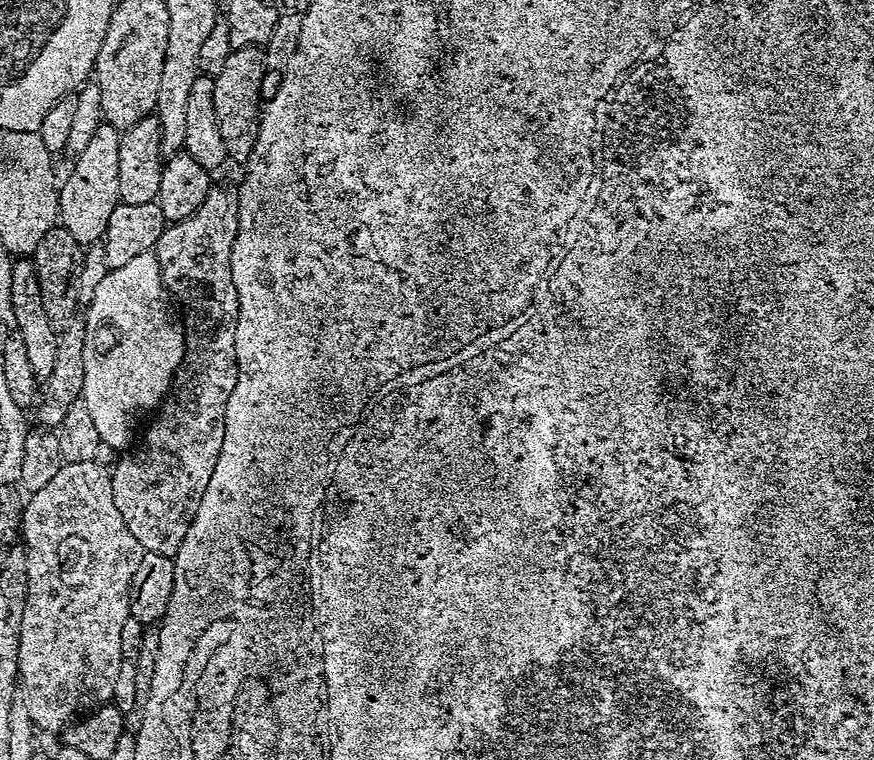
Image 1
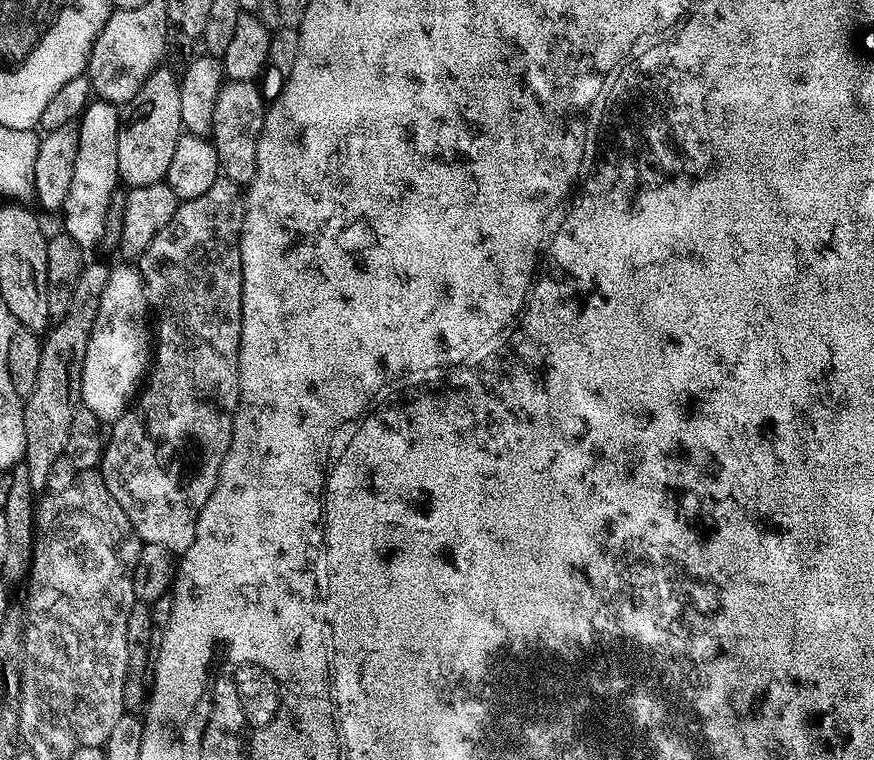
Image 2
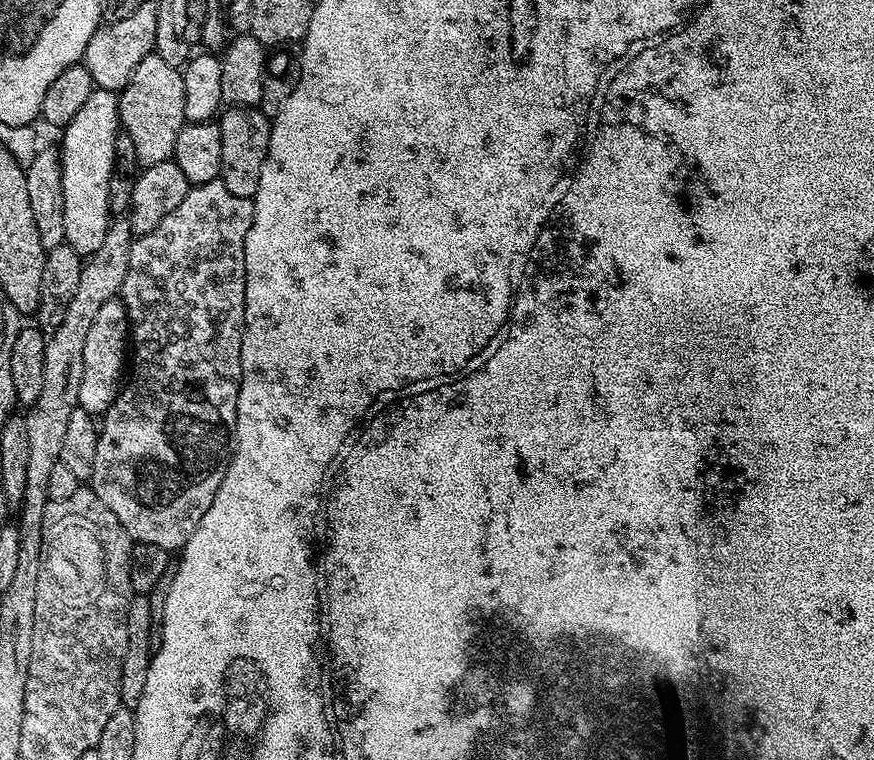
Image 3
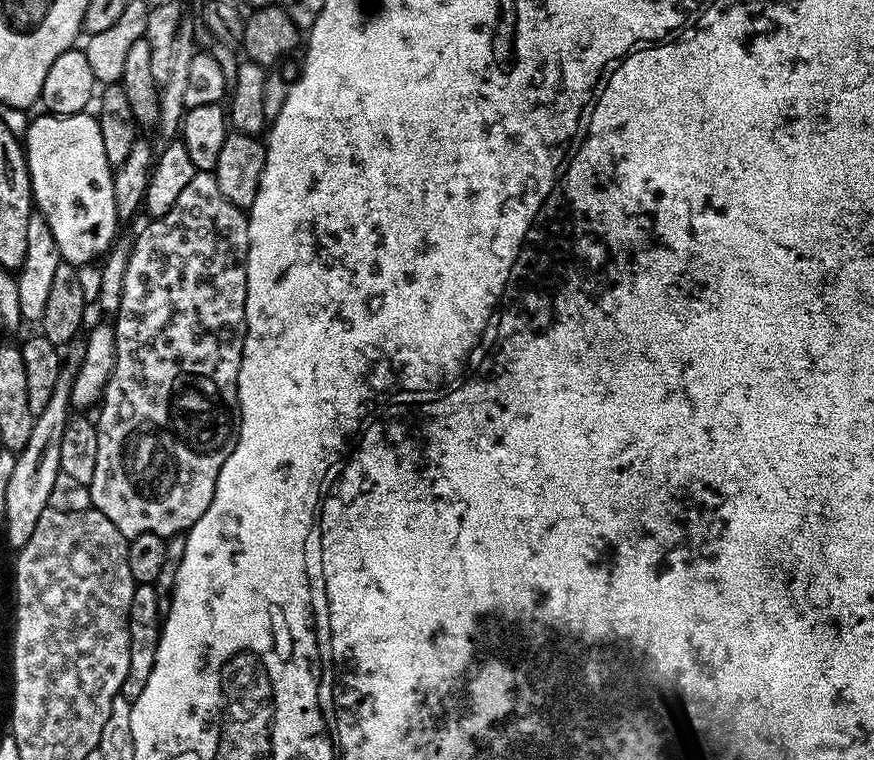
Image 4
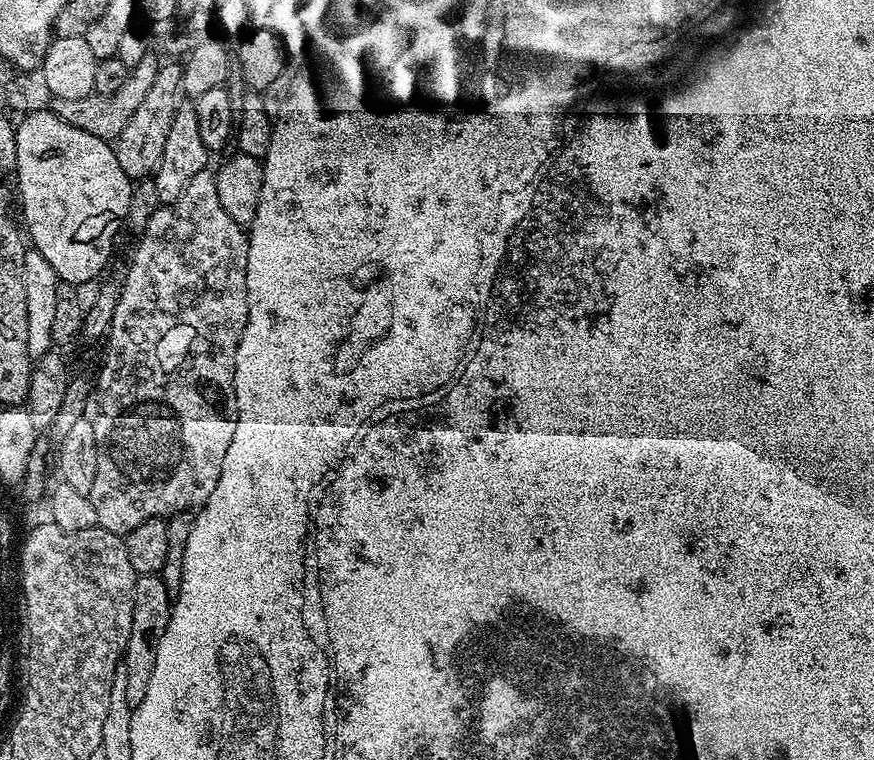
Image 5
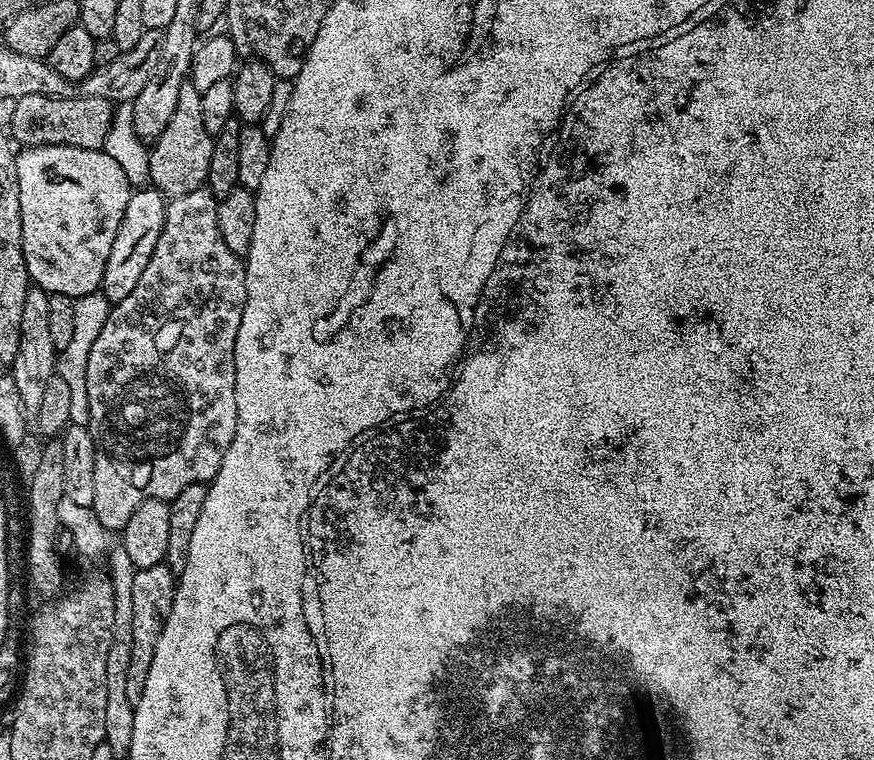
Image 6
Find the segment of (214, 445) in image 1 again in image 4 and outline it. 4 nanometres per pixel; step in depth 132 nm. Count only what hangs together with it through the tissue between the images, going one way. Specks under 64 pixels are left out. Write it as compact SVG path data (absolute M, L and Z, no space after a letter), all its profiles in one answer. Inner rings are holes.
M197 172L194 178L190 178L190 182L183 188L182 194L178 194L178 202L174 202L174 206L170 206L170 210L166 210L166 214L157 216L147 221L149 224L141 230L132 240L132 253L129 254L129 265L126 266L125 284L122 286L121 308L114 315L114 327L116 330L116 357L114 358L114 370L110 374L110 378L104 387L102 403L99 405L98 411L101 417L96 424L96 433L98 434L98 462L94 466L94 478L87 484L90 490L90 498L92 499L92 507L96 511L106 514L106 518L110 518L110 522L114 522L114 526L118 526L118 530L126 537L141 536L142 534L158 534L162 537L178 536L187 533L188 529L194 526L194 522L198 522L198 518L202 518L202 514L206 514L206 506L210 506L210 502L214 498L214 486L218 482L218 470L222 470L222 462L226 462L226 458L230 458L230 454L236 445L236 436L240 433L240 403L238 402L238 370L242 362L242 346L244 345L244 335L246 334L246 258L248 257L248 217L245 209L239 208L231 204L226 198L226 194L222 194L222 190L218 190L218 182L212 172Z

